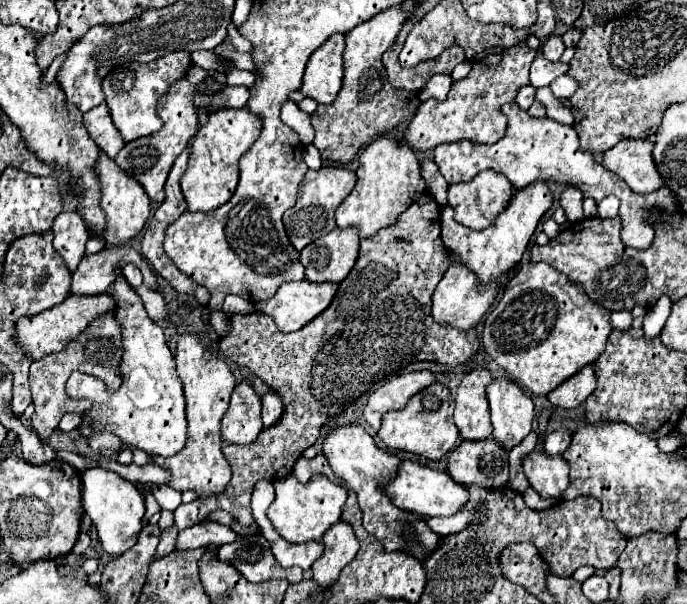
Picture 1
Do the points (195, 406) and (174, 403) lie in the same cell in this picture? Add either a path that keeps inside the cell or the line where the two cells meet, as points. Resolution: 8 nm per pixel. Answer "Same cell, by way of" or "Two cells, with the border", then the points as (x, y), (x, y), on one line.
Two cells, with the border (151, 456), (173, 456), (184, 448), (185, 441), (187, 440), (186, 403), (183, 384), (175, 369), (175, 355)

